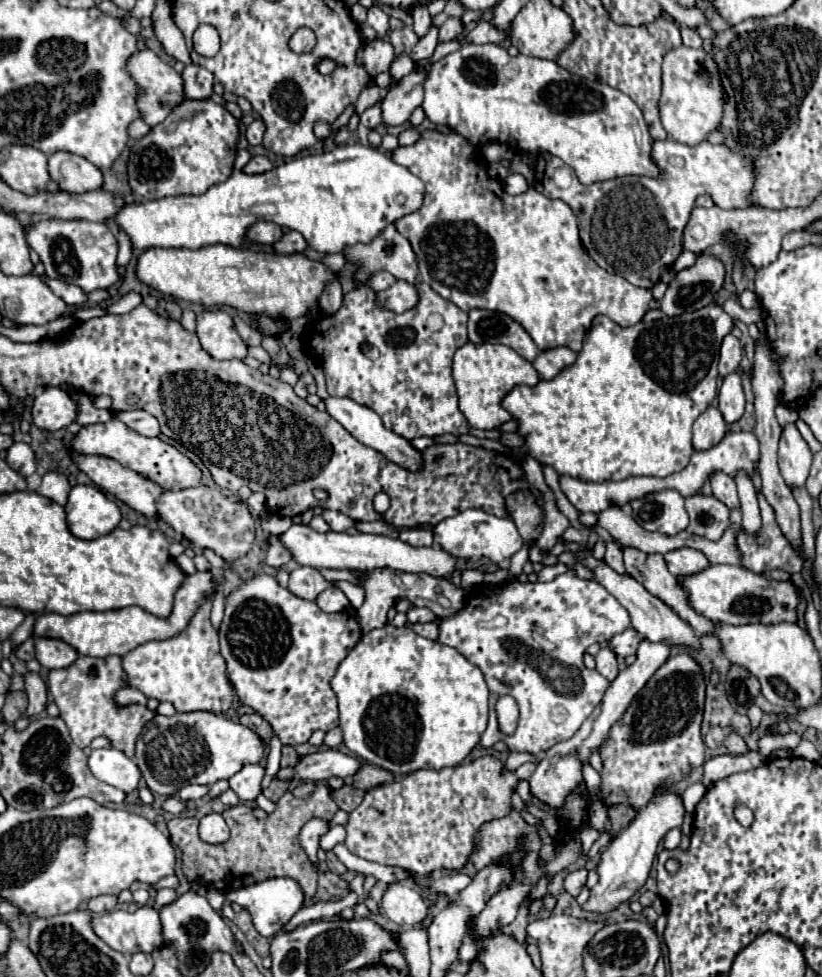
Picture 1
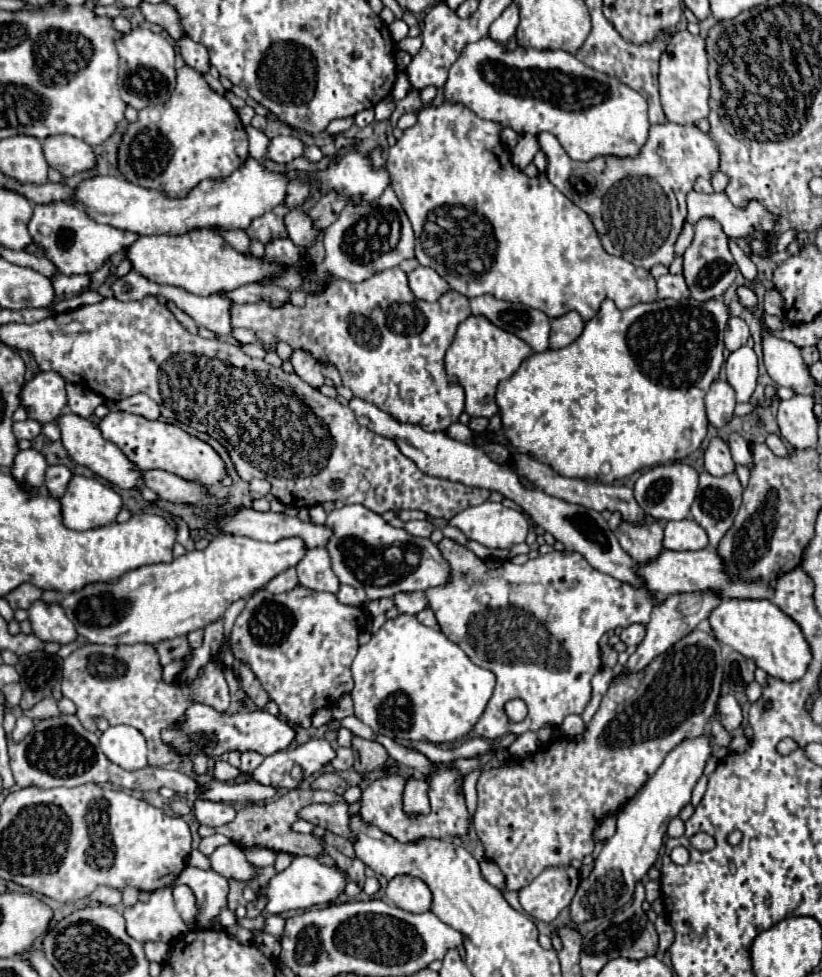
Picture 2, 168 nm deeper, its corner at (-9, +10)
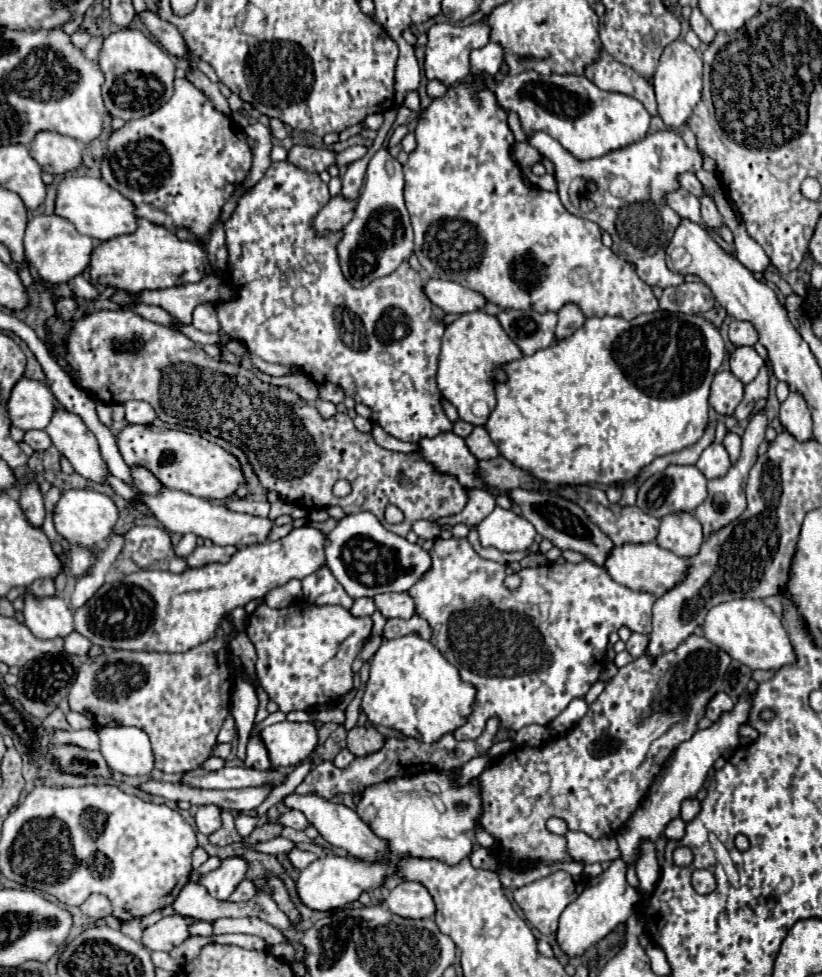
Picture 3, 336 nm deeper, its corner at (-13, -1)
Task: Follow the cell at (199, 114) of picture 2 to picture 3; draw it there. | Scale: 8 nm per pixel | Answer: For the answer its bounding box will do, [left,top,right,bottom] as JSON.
[102,78,252,240]

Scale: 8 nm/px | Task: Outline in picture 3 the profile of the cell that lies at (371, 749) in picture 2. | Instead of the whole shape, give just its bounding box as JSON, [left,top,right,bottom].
[346,726,384,758]

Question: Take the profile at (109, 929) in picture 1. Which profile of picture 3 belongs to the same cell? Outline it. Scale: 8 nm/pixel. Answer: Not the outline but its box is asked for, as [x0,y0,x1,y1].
[142,916,190,952]

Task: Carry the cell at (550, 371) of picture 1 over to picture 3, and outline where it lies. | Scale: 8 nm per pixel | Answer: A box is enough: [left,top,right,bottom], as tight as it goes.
[556,304,586,340]

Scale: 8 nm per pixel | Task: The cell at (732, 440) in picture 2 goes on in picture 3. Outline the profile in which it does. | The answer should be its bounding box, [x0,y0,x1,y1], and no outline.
[724,432,742,462]

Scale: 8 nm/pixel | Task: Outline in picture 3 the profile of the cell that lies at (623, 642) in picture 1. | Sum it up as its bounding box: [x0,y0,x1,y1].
[626,634,648,658]

